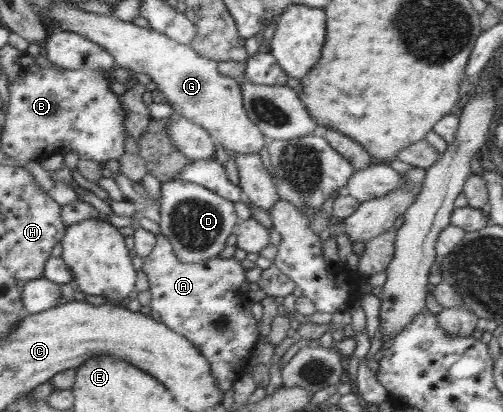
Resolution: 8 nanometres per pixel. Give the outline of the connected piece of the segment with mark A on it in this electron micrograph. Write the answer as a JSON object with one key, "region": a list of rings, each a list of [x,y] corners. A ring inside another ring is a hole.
{"region":[[[158,234],[154,250],[148,257],[144,258],[144,265],[142,265],[141,270],[148,277],[151,293],[149,306],[154,316],[172,331],[183,335],[194,347],[199,349],[202,357],[208,360],[211,374],[224,394],[236,380],[246,373],[245,370],[254,357],[253,350],[260,338],[256,326],[258,321],[250,312],[252,302],[247,293],[240,290],[242,285],[246,283],[245,273],[247,271],[245,269],[246,267],[235,258],[220,259],[219,256],[200,264],[182,263],[174,256],[174,250],[172,250],[172,244],[168,238]]]}

